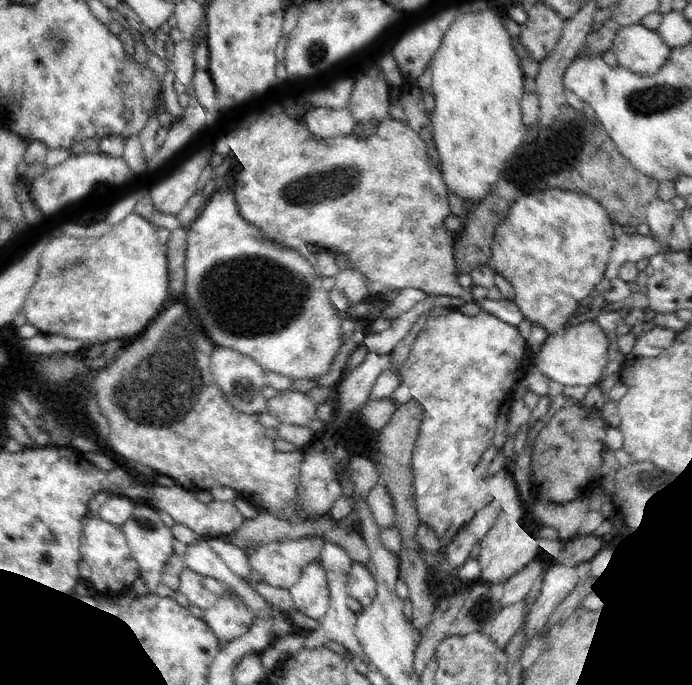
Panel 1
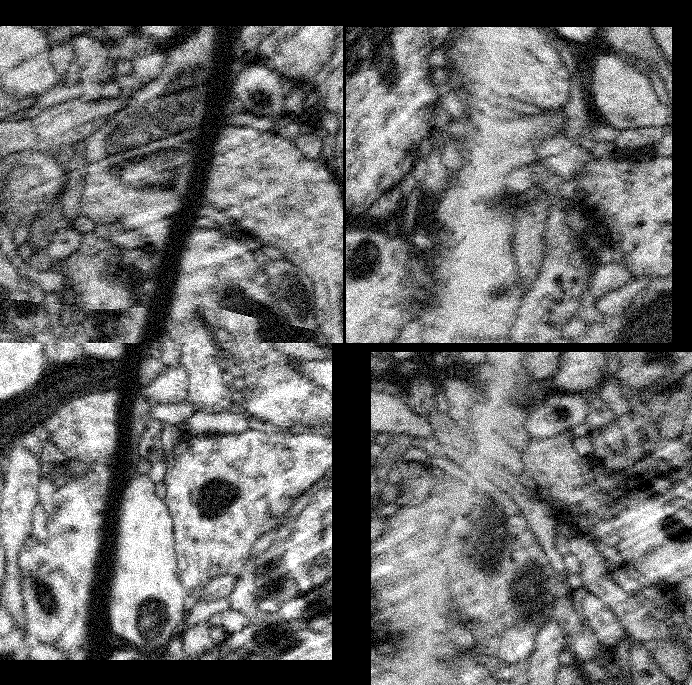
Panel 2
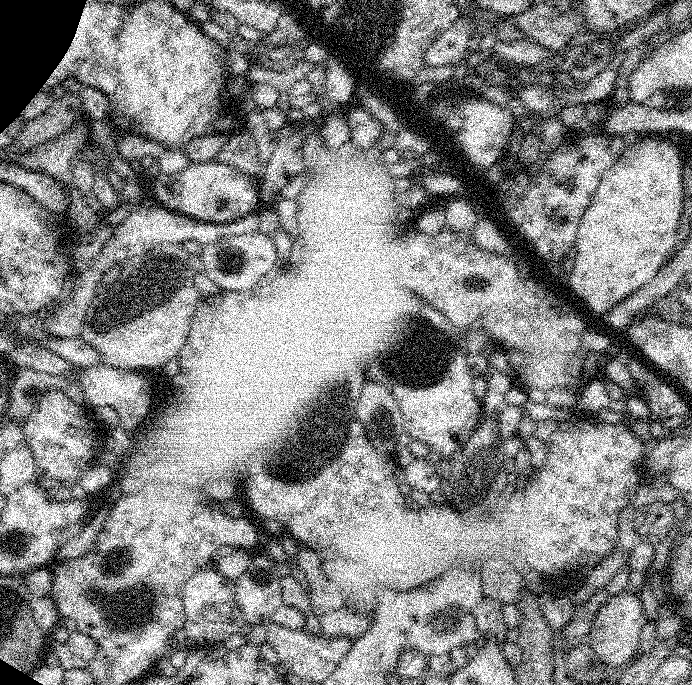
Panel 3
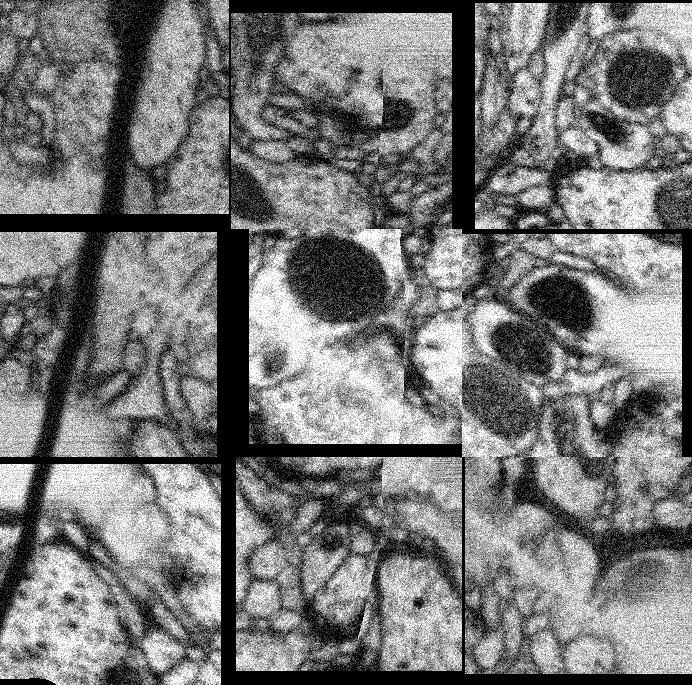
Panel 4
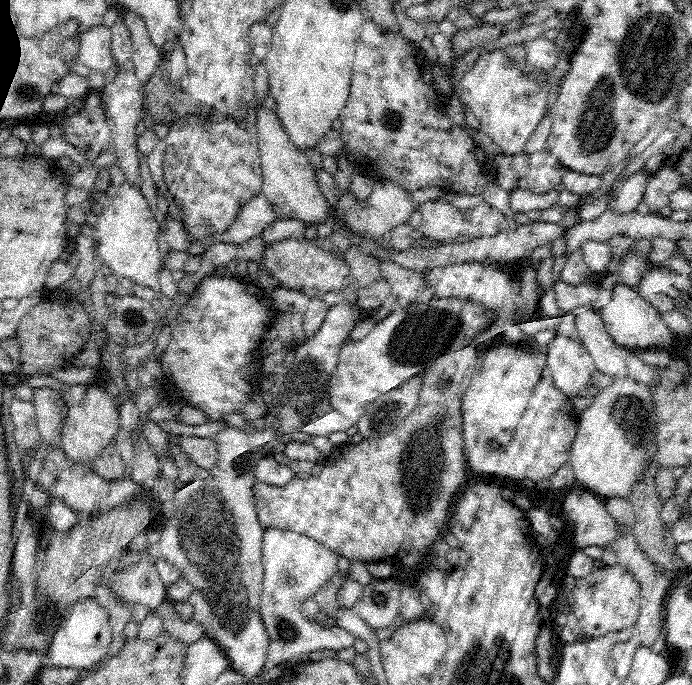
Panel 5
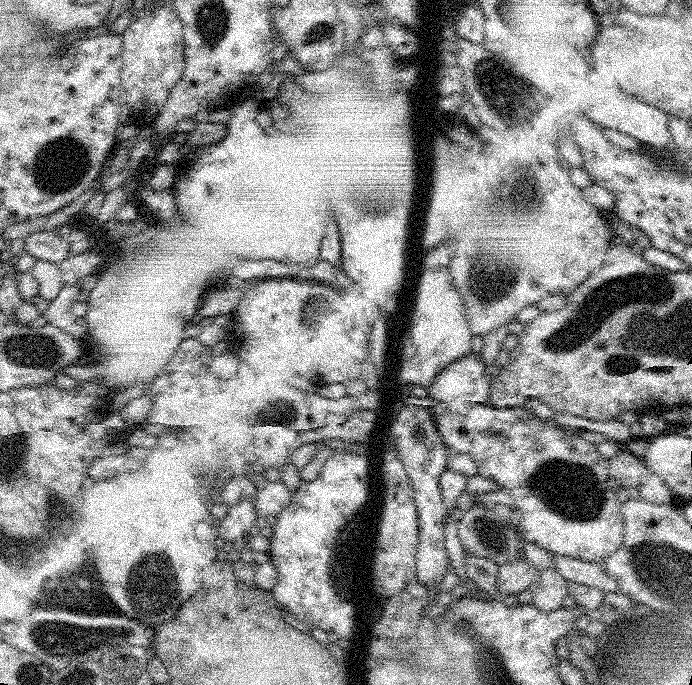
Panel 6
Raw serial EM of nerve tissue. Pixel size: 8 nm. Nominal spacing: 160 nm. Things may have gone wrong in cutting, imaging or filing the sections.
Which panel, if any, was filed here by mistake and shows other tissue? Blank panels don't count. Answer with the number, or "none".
none

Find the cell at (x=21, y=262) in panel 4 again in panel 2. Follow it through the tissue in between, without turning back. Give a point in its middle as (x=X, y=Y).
(x=10, y=349)

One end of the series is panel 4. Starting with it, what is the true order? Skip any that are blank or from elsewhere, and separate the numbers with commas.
4, 1, 3, 5, 2, 6

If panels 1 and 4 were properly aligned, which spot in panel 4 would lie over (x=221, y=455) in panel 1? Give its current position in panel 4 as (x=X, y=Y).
(x=285, y=434)

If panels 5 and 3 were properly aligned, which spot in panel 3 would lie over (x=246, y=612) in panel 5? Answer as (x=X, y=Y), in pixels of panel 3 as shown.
(x=365, y=668)

